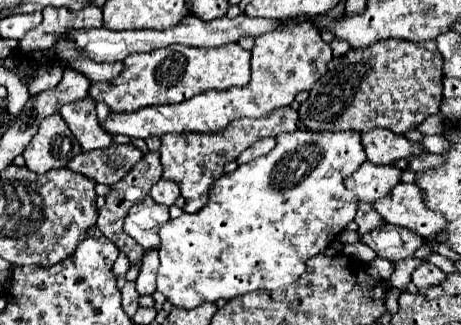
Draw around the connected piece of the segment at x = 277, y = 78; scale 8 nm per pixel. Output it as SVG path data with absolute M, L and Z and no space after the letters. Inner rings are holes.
M288 20L286 24L276 26L272 32L266 32L258 38L254 38L254 48L252 48L252 80L244 88L230 88L230 90L210 90L204 94L198 94L186 102L174 104L174 106L146 106L134 112L120 112L114 114L110 112L100 126L108 134L124 134L130 138L148 138L148 136L164 136L166 132L220 132L230 124L234 118L262 118L270 114L274 108L280 106L290 106L294 96L298 92L310 90L316 80L320 80L328 72L328 62L332 60L332 48L328 42L320 38L318 28L310 20Z

